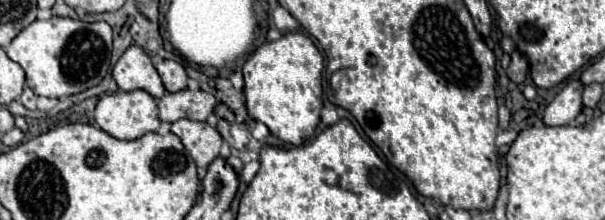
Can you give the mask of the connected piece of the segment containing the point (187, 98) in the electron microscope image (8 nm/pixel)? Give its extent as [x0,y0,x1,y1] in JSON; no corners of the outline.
[156,90,214,122]

